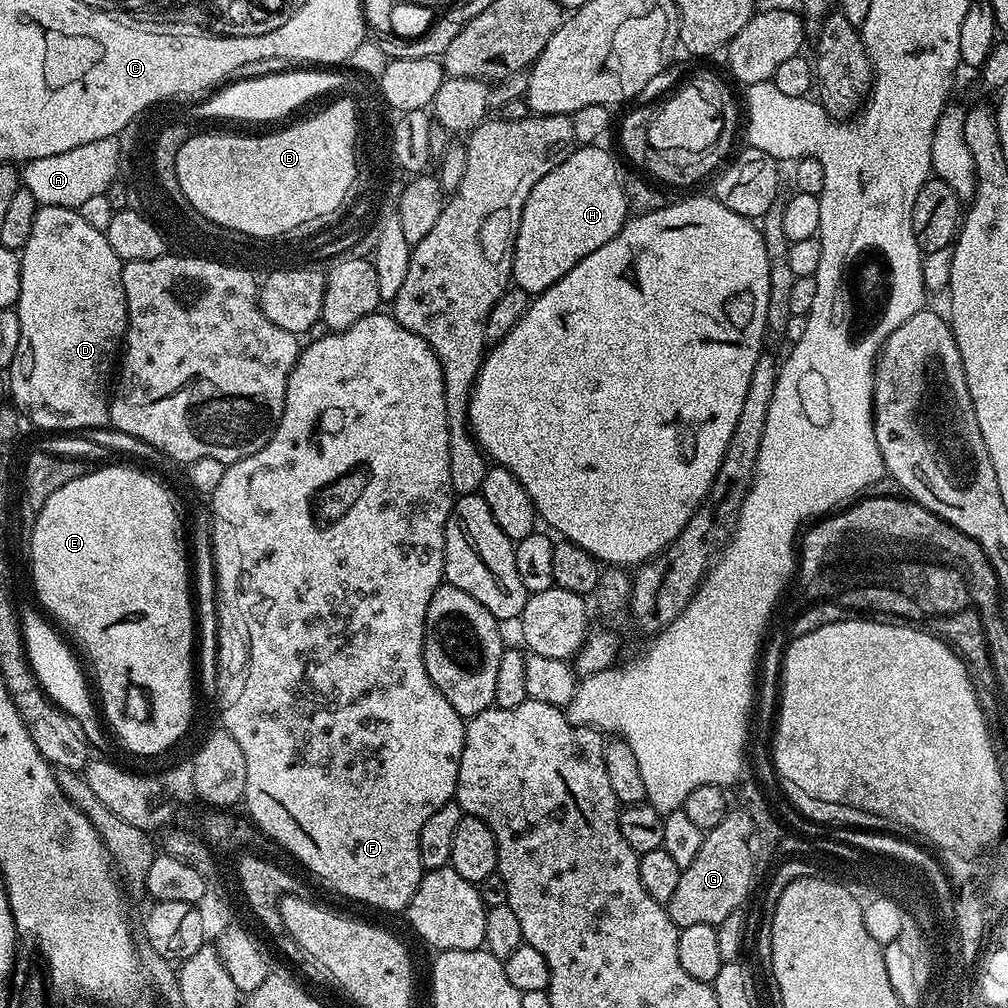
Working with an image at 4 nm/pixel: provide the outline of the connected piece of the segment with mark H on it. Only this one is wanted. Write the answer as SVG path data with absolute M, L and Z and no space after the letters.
M580 146L562 162L562 166L554 166L534 190L530 190L530 198L526 198L526 206L522 206L522 218L516 231L514 254L512 255L512 279L515 287L526 290L529 294L545 292L558 278L562 278L586 254L594 254L598 246L606 246L614 234L618 234L629 219L628 203L620 185L621 169L616 168L616 160L603 146Z

